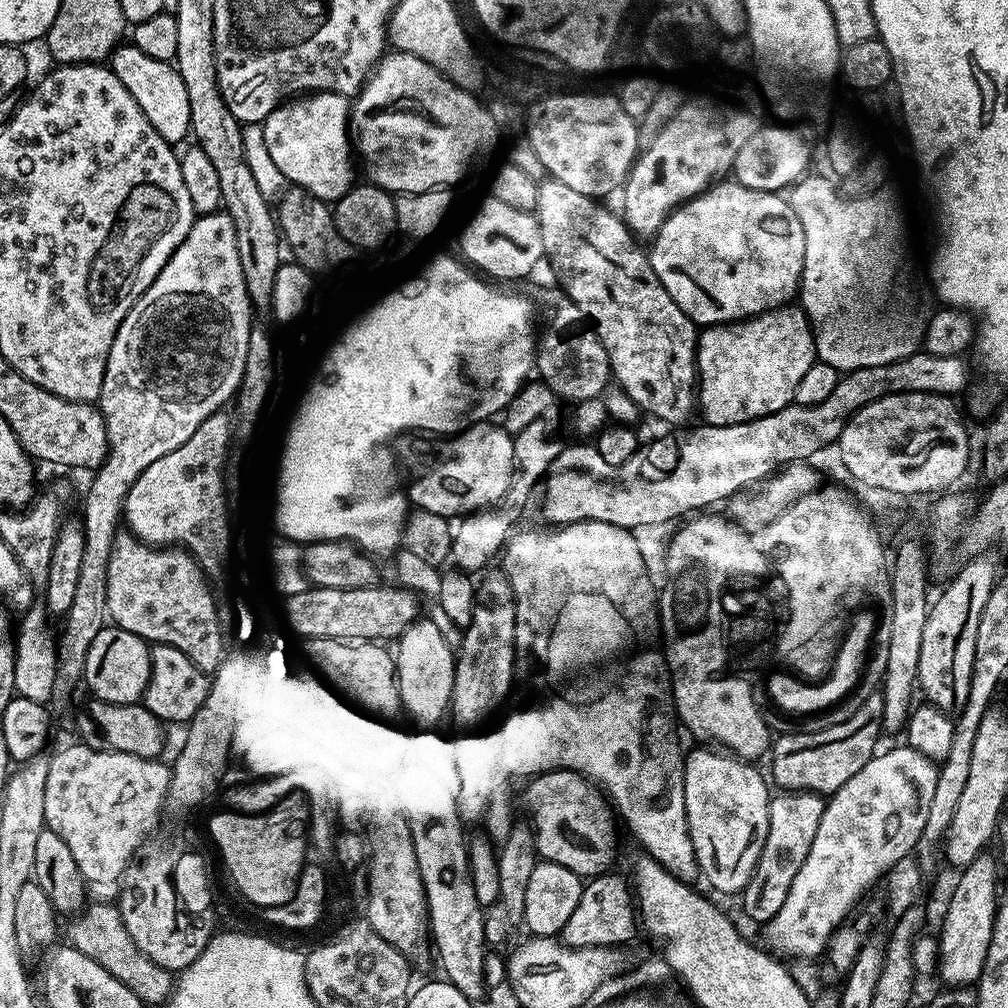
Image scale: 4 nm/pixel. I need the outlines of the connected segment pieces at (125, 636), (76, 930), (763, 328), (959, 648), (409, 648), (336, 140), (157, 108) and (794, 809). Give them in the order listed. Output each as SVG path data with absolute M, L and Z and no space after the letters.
M106 626L90 642L90 650L84 663L83 683L88 683L91 695L108 704L135 704L144 695L148 678L152 673L152 657L149 641L125 628Z
M92 902L79 914L73 915L68 924L67 943L76 948L86 958L94 958L102 970L114 974L122 986L130 986L138 998L142 998L145 1005L163 1005L164 1001L172 994L174 987L173 973L167 972L162 966L158 966L138 946L134 946L134 938L130 938L130 932L120 917L119 907L112 902Z
M799 306L705 327L698 336L698 400L705 421L718 426L745 424L789 407L806 370L817 360L812 324Z
M973 558L967 561L966 566L959 569L958 574L953 575L951 579L947 581L948 589L941 594L940 597L935 597L934 607L929 611L928 621L926 622L926 630L922 630L922 654L920 655L920 679L918 681L919 691L922 693L923 699L932 707L937 708L939 712L947 714L959 714L966 706L966 702L970 698L970 682L972 681L972 671L974 670L974 654L976 653L976 643L978 642L978 622L980 621L980 615L982 610L986 610L986 602L990 598L992 593L992 586L998 579L998 567L992 560L984 560L988 558Z
M421 617L399 637L396 649L397 688L403 709L424 725L432 726L446 716L451 709L456 669L456 652L448 644L439 624Z
M316 90L292 99L296 100L289 99L287 102L277 104L276 109L262 122L266 150L270 150L270 159L274 161L274 166L278 166L278 170L282 170L289 185L305 188L311 196L317 196L325 202L335 202L354 187L354 179L352 180L354 148L350 143L349 97L341 96L338 92Z
M124 42L117 47L110 57L112 73L134 94L134 102L142 106L142 114L169 142L177 142L190 132L190 98L186 94L186 86L179 72L167 60L150 58L150 54L142 54L131 42Z
M808 792L776 795L768 801L770 826L762 858L751 883L742 893L749 918L757 920L760 926L767 925L778 914L778 910L782 910L782 904L786 902L786 896L794 886L794 878L798 878L798 870L802 870L814 846L814 838L818 834L818 826L824 814L825 801L819 795Z

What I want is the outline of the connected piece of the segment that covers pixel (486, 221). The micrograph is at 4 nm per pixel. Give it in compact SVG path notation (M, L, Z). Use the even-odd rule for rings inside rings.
M485 198L477 206L476 213L465 222L460 248L464 251L463 259L473 269L497 281L520 280L530 275L539 266L540 260L542 264L545 259L539 219L533 213L514 210L514 206L506 206L506 202L491 198Z

